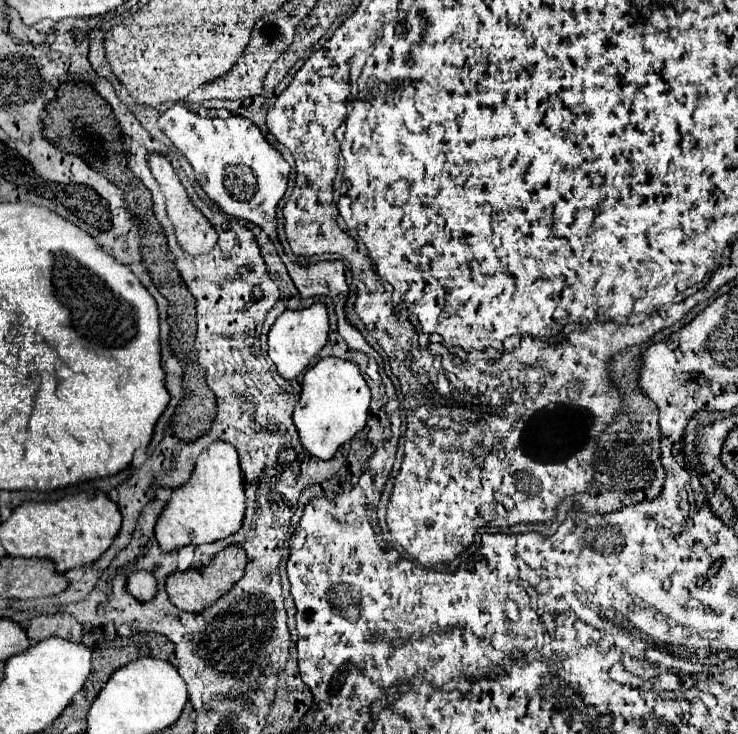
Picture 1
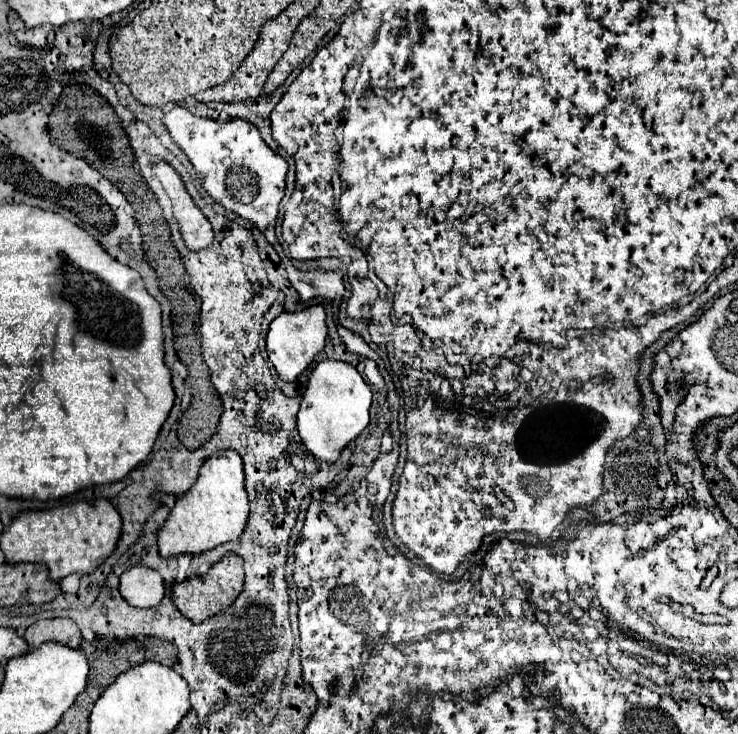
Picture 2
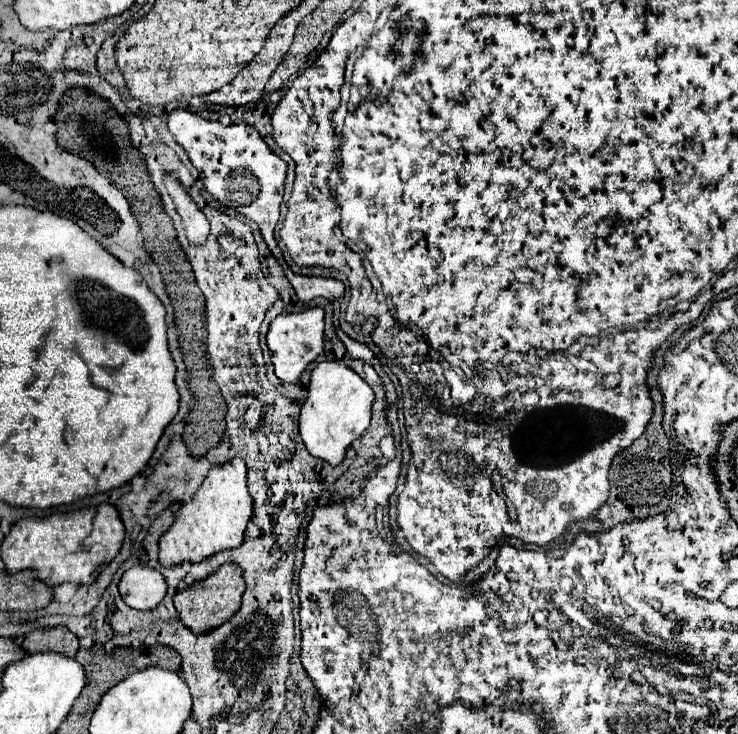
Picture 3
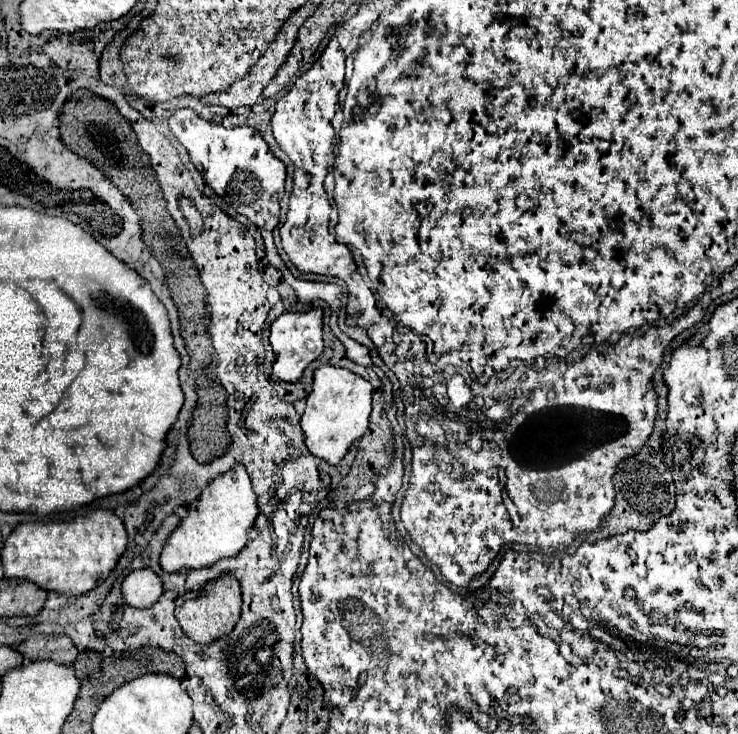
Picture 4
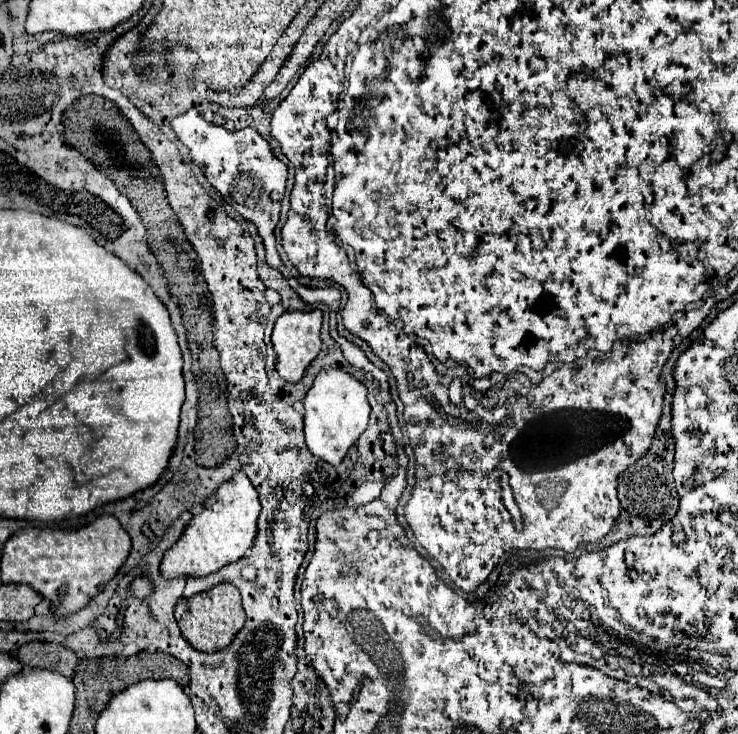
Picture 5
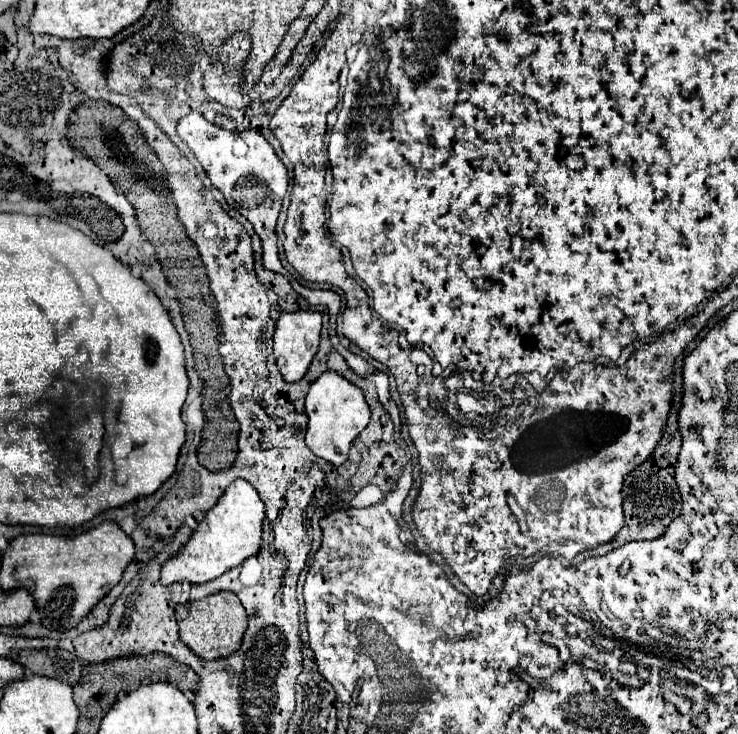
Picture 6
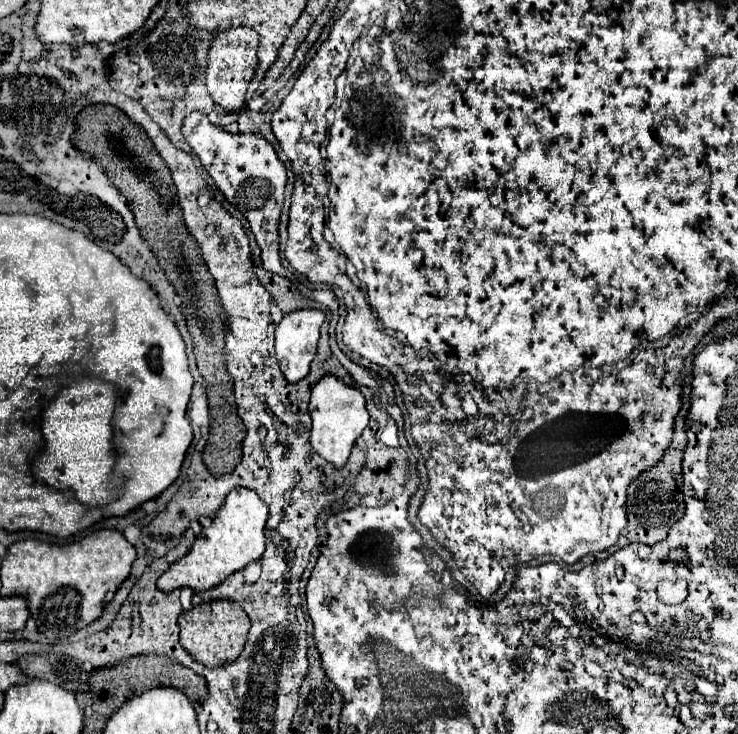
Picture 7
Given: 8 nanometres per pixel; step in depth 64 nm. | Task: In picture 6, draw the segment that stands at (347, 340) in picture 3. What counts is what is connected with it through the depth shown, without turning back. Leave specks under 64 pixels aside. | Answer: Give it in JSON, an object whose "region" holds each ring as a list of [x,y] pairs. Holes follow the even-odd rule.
{"region":[[[332,340],[332,344],[334,344],[334,348],[344,356],[344,360],[348,362],[348,366],[350,366],[358,376],[370,376],[370,374],[374,372],[374,368],[372,368],[362,356],[350,352],[346,346],[342,346],[340,340]]]}

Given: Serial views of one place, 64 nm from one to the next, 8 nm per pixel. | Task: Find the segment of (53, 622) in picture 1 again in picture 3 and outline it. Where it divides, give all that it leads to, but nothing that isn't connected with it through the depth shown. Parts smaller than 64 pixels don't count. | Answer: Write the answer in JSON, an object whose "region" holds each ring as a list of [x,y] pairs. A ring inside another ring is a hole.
{"region":[[[48,626],[48,628],[36,628],[24,636],[22,646],[28,652],[40,652],[40,650],[60,650],[68,656],[74,656],[80,648],[80,638],[70,632],[66,626]]]}

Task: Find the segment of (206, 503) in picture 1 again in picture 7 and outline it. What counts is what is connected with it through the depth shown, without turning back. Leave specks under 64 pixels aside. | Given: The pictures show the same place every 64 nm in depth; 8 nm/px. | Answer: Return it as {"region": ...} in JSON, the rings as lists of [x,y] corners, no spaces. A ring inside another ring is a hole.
{"region":[[[234,488],[234,490],[230,490],[224,504],[216,512],[216,516],[212,518],[212,524],[208,524],[196,536],[190,552],[186,556],[182,556],[178,562],[170,564],[170,568],[158,578],[158,588],[164,590],[164,592],[170,592],[170,590],[182,588],[182,586],[188,586],[192,590],[208,590],[208,588],[216,586],[218,582],[222,582],[232,572],[242,570],[248,562],[258,560],[262,556],[262,552],[264,552],[264,524],[266,524],[266,516],[264,516],[266,512],[264,510],[268,510],[268,506],[250,488]]]}

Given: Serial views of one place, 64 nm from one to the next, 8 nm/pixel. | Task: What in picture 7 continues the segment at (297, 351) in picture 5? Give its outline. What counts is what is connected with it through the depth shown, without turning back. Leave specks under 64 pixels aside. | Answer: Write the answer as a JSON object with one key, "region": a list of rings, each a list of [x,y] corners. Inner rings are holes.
{"region":[[[314,308],[284,314],[276,326],[276,358],[288,382],[300,382],[316,356],[324,312]]]}

